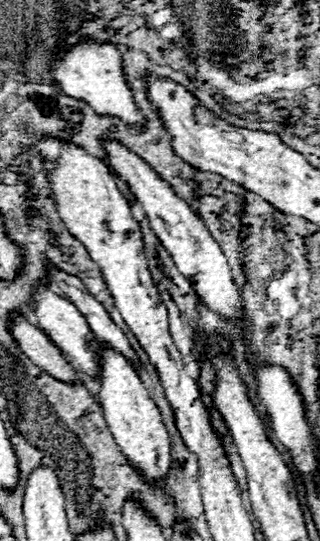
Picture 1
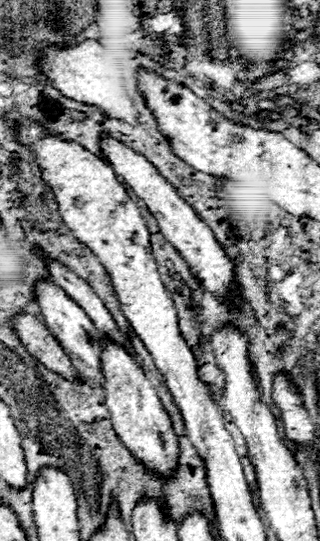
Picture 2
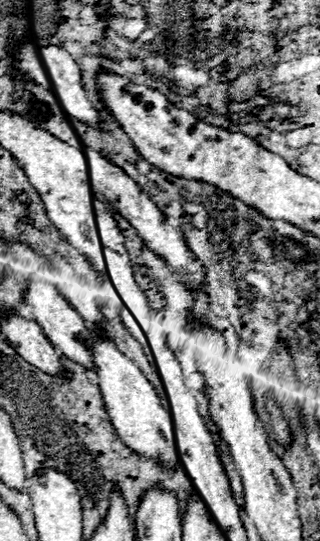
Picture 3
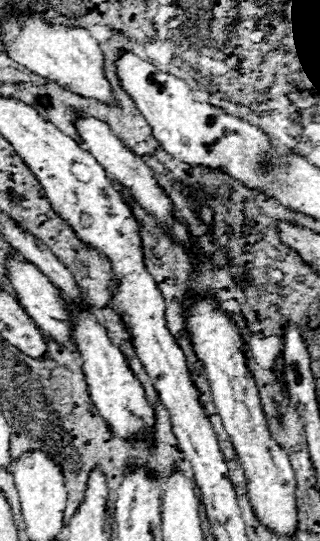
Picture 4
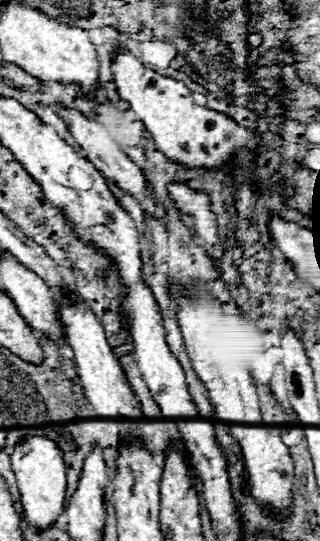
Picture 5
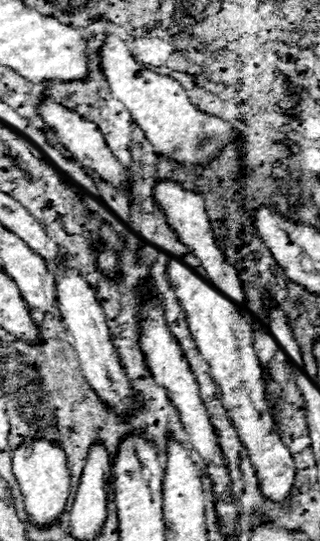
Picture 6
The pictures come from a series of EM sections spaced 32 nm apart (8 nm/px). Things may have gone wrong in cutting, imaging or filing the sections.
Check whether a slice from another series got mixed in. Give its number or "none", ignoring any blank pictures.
none

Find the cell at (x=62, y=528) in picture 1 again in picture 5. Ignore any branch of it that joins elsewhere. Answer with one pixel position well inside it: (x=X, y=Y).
(x=38, y=466)

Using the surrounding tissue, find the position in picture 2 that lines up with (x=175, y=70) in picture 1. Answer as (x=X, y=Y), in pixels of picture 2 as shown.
(x=178, y=75)

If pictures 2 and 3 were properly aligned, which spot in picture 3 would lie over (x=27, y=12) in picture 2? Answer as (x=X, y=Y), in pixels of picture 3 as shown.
(x=19, y=14)

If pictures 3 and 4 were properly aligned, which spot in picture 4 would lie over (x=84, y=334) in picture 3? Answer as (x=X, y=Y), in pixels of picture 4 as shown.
(x=75, y=323)

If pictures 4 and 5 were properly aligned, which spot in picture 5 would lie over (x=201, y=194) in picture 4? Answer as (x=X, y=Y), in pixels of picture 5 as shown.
(x=201, y=201)

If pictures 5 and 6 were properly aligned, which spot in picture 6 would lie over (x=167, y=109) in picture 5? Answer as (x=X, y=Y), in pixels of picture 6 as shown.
(x=162, y=109)

